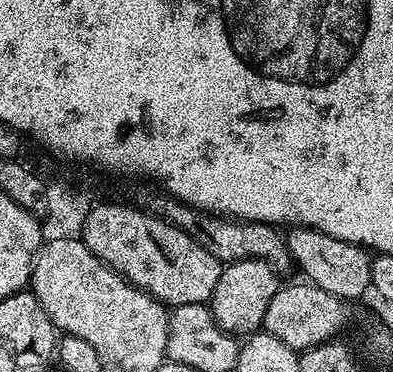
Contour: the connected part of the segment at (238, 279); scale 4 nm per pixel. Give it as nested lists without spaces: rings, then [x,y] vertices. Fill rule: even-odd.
[[[247,258],[241,262],[227,263],[221,269],[220,279],[210,299],[210,309],[214,320],[227,334],[251,336],[264,325],[266,308],[270,300],[280,291],[282,282],[278,280],[278,271],[269,262],[260,258]]]

